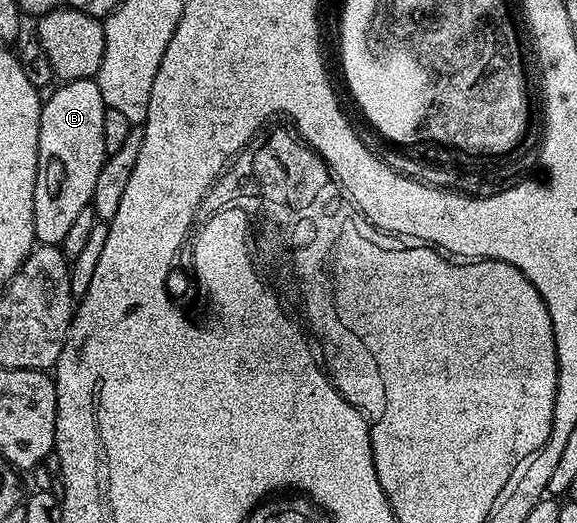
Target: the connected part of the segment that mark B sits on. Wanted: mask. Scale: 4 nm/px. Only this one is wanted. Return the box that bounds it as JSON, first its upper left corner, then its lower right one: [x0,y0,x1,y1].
[35,79,108,245]

